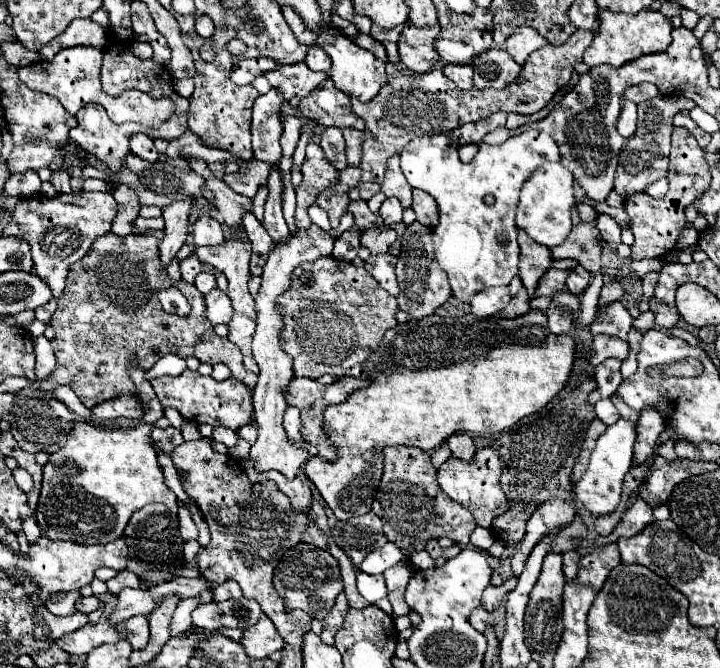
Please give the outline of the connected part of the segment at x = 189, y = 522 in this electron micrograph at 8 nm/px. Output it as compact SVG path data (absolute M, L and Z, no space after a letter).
M179 503L179 529L181 529L183 541L197 539L197 527L195 527L195 521L191 517L187 503Z

